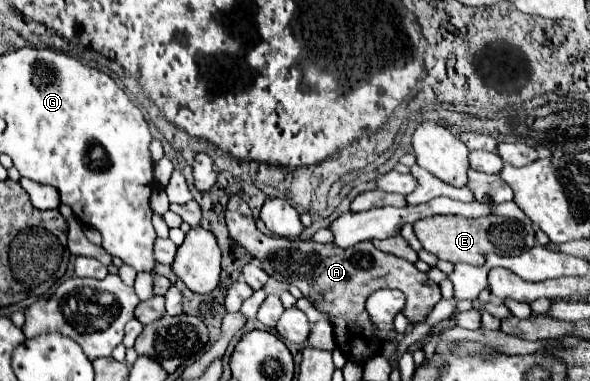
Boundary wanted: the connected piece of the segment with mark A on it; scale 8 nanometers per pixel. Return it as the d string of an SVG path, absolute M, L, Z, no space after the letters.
M237 195L229 199L225 221L231 237L241 243L253 257L257 257L261 261L261 267L271 277L277 277L285 283L293 283L295 287L299 287L303 297L315 305L315 309L329 315L337 347L347 355L349 343L349 357L355 363L363 365L371 357L375 357L375 353L381 351L381 341L377 337L379 329L373 325L365 309L365 301L371 293L383 287L403 291L407 297L403 315L411 325L423 323L431 313L433 305L441 301L441 289L427 277L427 273L421 273L407 259L399 259L391 253L377 249L371 241L363 241L355 245L355 249L331 249L331 243L321 245L301 239L287 241L283 237L267 237L255 229L249 205Z

